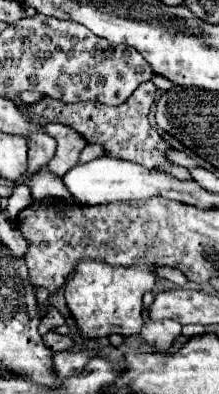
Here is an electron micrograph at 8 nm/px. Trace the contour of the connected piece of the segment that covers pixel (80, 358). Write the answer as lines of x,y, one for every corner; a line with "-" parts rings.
55,352
53,354
53,364
55,364
55,374
57,376
73,376
89,364
89,358
99,356
91,352

